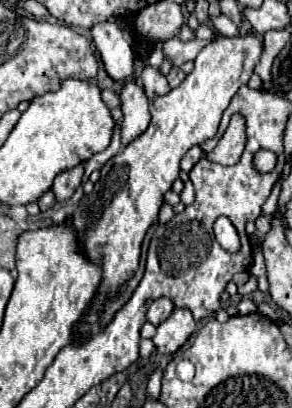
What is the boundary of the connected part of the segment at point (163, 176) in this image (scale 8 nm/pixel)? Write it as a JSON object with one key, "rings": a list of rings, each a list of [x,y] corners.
{"rings":[[[253,32],[239,34],[233,38],[217,36],[215,40],[211,40],[197,54],[193,72],[187,74],[187,78],[175,90],[171,90],[169,94],[151,102],[151,124],[149,124],[149,128],[141,136],[137,136],[133,142],[129,142],[117,156],[113,156],[101,168],[101,178],[95,184],[93,194],[81,198],[71,220],[73,220],[73,226],[77,228],[77,236],[79,236],[79,242],[83,246],[83,252],[89,256],[89,260],[103,264],[103,280],[99,286],[103,300],[107,300],[117,290],[117,286],[127,282],[133,276],[133,272],[137,270],[143,236],[149,230],[149,226],[157,220],[157,212],[163,204],[163,194],[171,188],[171,184],[179,176],[181,156],[191,146],[199,146],[217,134],[221,114],[229,106],[235,92],[241,86],[245,86],[249,82],[249,78],[253,76],[253,68],[257,66],[261,52],[263,52],[263,42]]]}

